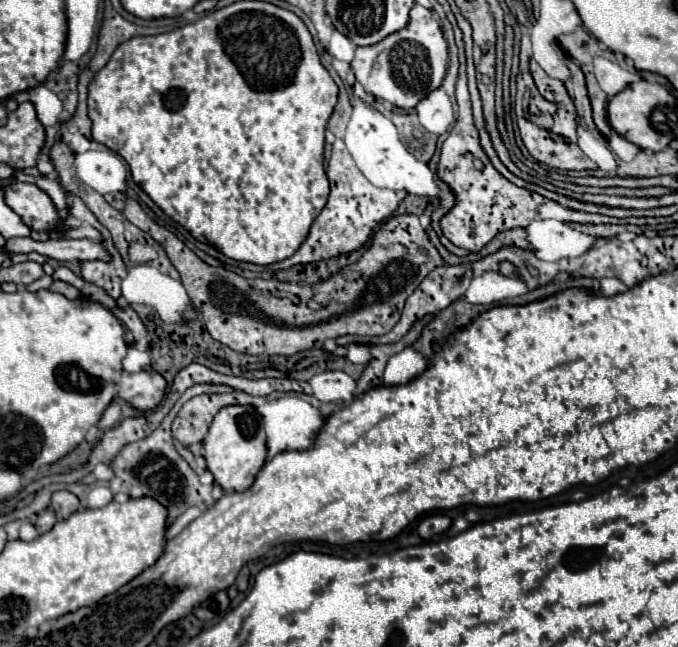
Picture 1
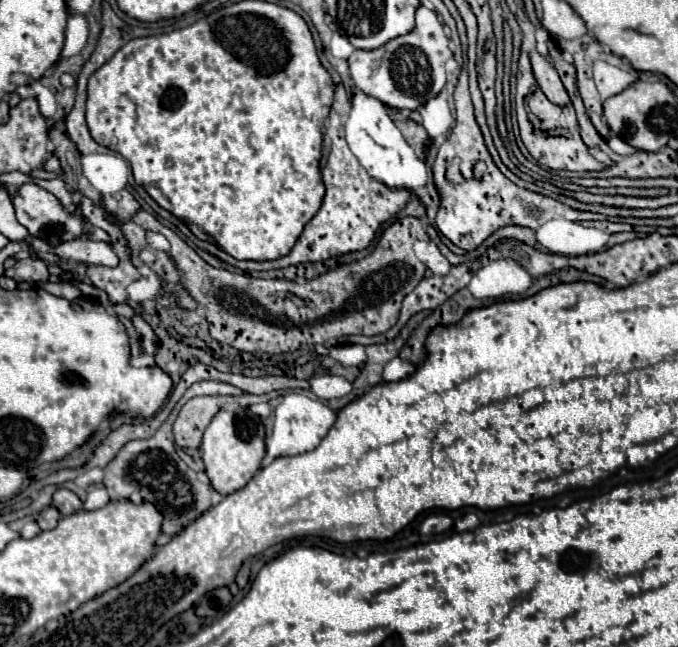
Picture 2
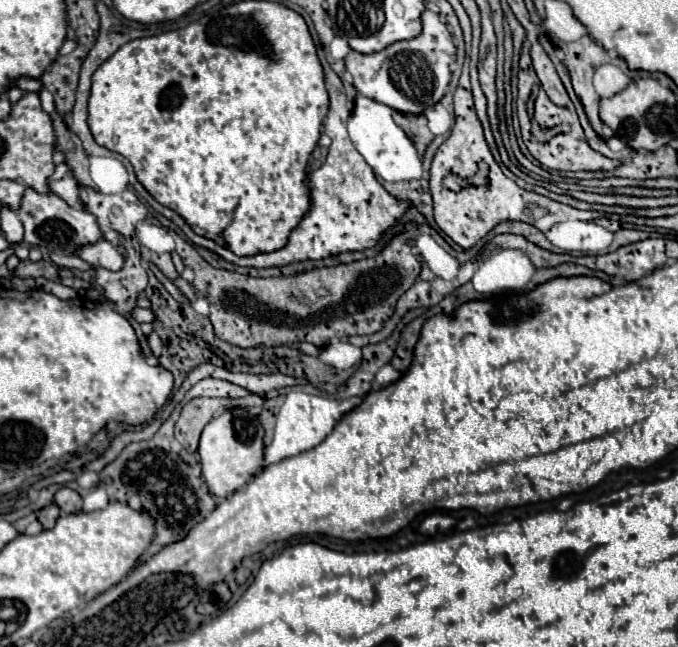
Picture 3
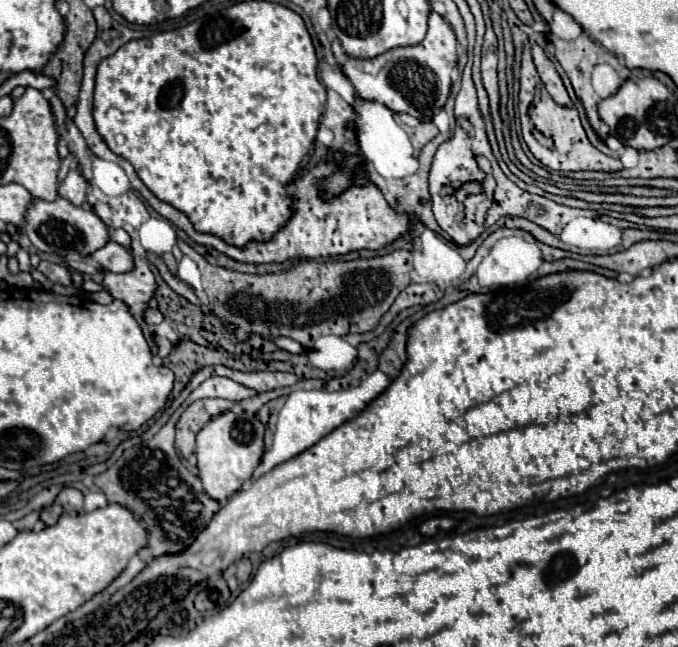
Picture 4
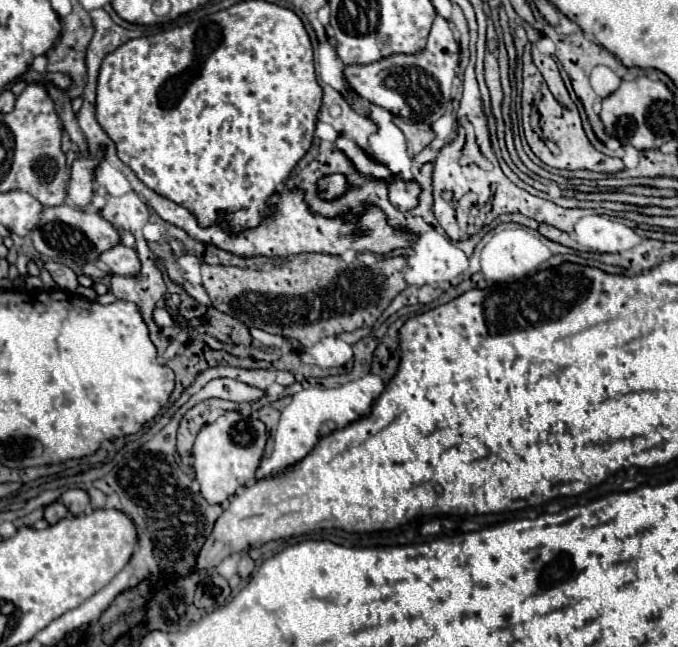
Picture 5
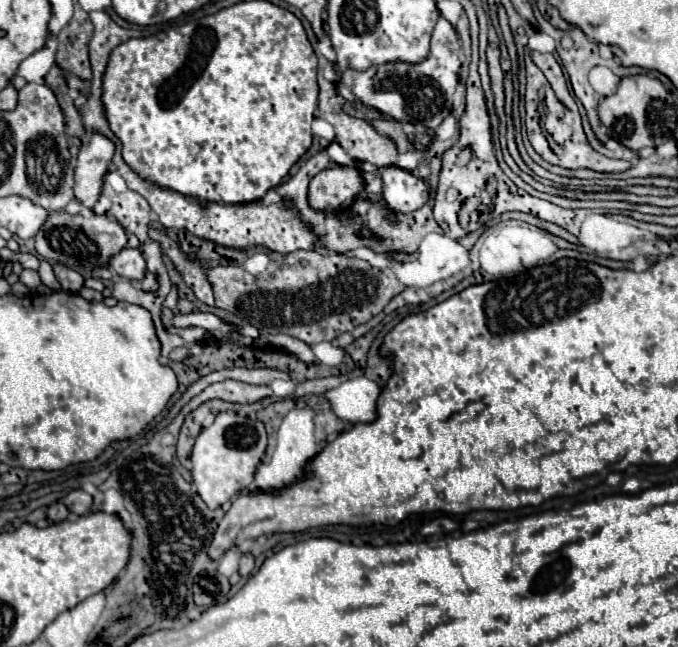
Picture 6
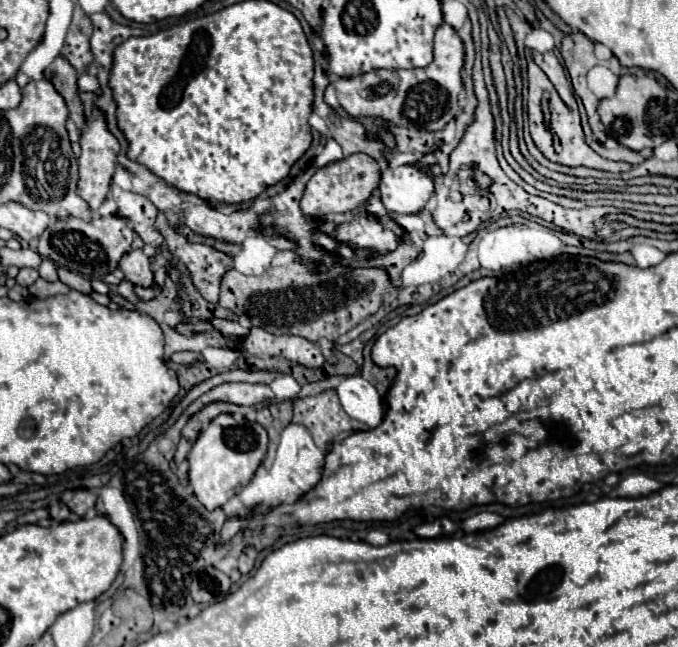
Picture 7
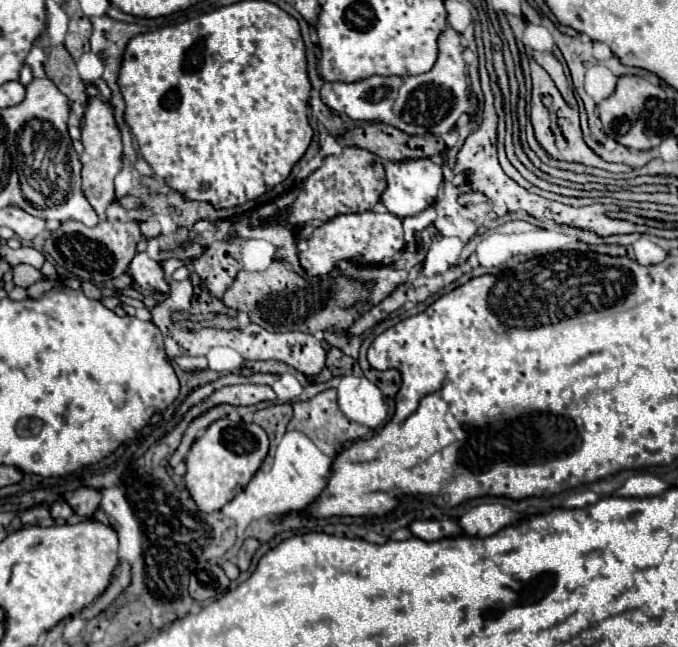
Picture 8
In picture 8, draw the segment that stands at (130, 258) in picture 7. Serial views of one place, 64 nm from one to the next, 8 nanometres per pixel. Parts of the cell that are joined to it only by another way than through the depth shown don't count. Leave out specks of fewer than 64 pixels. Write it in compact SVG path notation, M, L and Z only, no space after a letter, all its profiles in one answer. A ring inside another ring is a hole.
M140 252L134 256L128 274L132 276L134 284L138 284L146 292L160 292L160 294L170 292L170 284L164 276L162 264L152 260L146 252Z

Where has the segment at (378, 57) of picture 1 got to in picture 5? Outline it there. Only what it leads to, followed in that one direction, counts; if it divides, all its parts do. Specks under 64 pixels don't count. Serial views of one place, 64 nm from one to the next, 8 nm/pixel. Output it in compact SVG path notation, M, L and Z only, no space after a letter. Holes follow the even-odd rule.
M436 16L426 50L420 56L388 56L388 60L380 60L376 64L366 66L348 66L344 68L344 76L350 88L394 116L420 120L432 126L442 114L448 112L452 102L452 82L456 78L458 68L458 42L450 28L450 22L442 16Z

